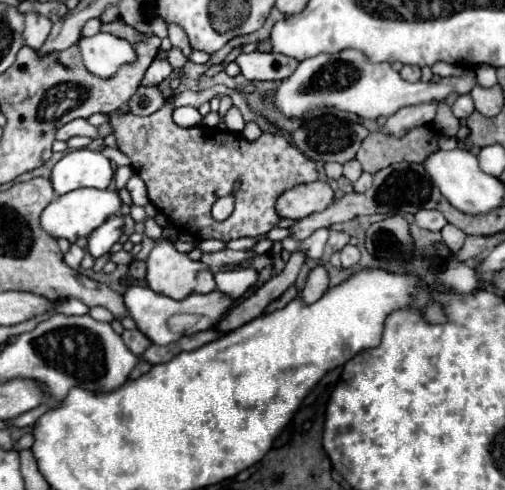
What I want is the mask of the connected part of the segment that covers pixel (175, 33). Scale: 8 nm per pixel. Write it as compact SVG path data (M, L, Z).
M169 23L169 39L171 39L173 47L179 47L179 49L189 57L189 53L191 53L191 49L189 49L189 39L187 39L187 33L185 33L179 25Z

